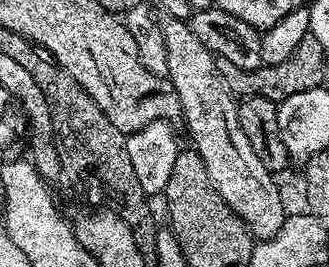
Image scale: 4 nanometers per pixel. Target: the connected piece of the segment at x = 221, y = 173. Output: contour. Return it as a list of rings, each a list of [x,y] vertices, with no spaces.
[[[167,17],[161,28],[167,60],[165,76],[177,91],[181,121],[191,132],[194,152],[201,155],[205,171],[209,171],[209,179],[213,187],[217,187],[217,195],[221,195],[221,199],[225,199],[231,210],[247,224],[252,237],[268,241],[281,231],[289,215],[289,209],[283,206],[283,193],[275,182],[278,181],[276,174],[261,163],[241,128],[239,101],[223,80],[217,58],[207,50],[205,43],[201,43],[201,39],[197,39],[197,35],[193,35],[187,21]]]

